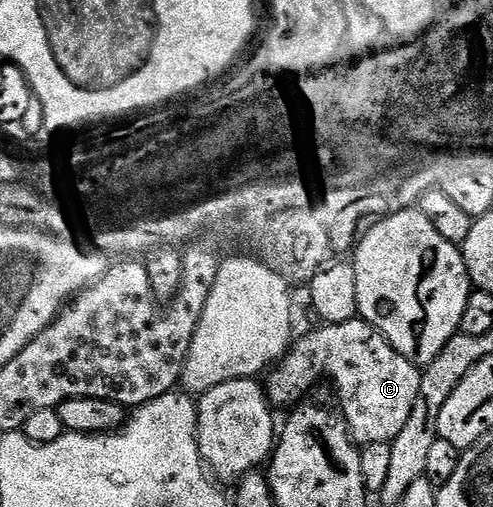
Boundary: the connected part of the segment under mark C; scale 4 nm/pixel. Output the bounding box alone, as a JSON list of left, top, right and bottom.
[264,319,422,446]

